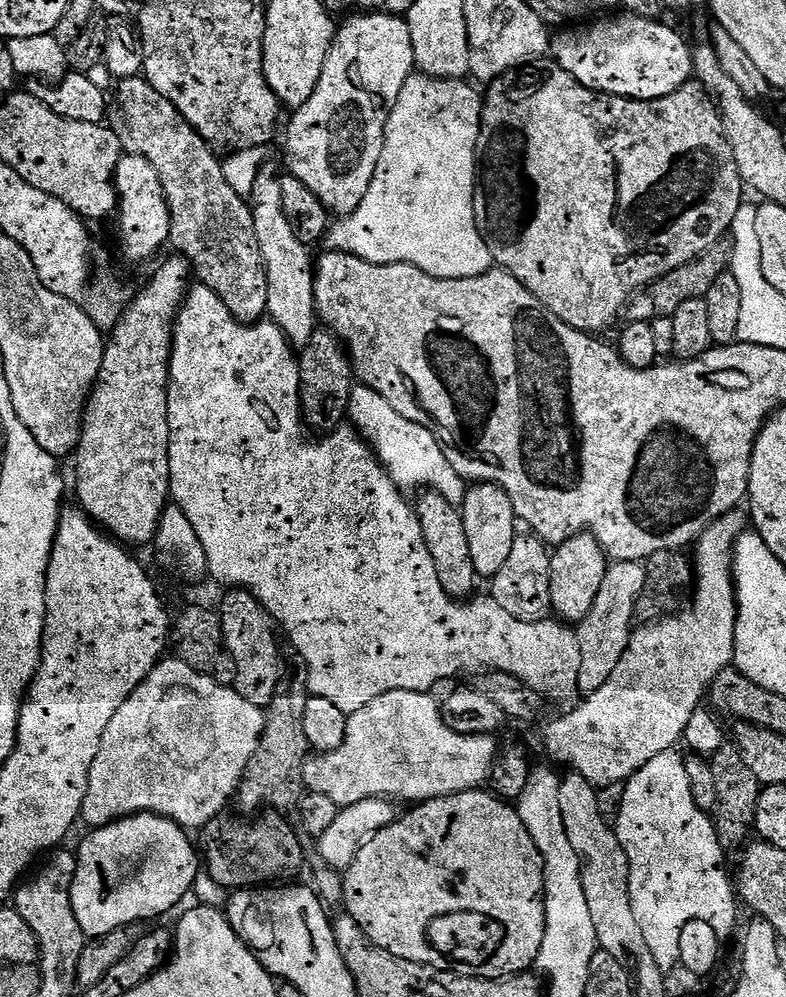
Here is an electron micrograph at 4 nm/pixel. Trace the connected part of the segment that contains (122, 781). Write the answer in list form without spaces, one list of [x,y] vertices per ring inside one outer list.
[[[179,658],[161,660],[152,673],[137,686],[134,694],[130,694],[130,698],[126,698],[126,702],[122,702],[118,714],[114,714],[114,718],[110,718],[110,726],[106,726],[106,734],[102,734],[102,746],[98,750],[98,758],[94,758],[94,766],[90,766],[86,798],[82,802],[82,810],[80,811],[83,823],[88,823],[87,827],[95,830],[104,828],[107,824],[112,824],[123,816],[137,816],[140,812],[152,812],[156,816],[165,816],[185,830],[207,828],[210,821],[215,820],[225,811],[224,807],[227,806],[228,799],[231,796],[233,799],[237,795],[246,766],[250,762],[250,758],[254,758],[254,754],[260,745],[260,739],[264,733],[265,719],[265,709],[250,706],[250,702],[246,702],[246,698],[237,694],[235,687],[219,684],[211,680],[209,676],[198,674],[198,670],[186,666],[186,662],[182,662]]]

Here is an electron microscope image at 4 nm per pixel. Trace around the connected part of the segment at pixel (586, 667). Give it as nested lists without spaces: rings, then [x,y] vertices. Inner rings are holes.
[[[617,560],[609,563],[606,578],[602,578],[602,590],[598,590],[598,598],[594,598],[594,606],[584,620],[579,621],[575,629],[578,646],[582,650],[582,670],[578,672],[580,692],[591,694],[596,692],[610,674],[622,662],[622,654],[626,654],[628,643],[634,631],[632,619],[638,613],[641,596],[646,586],[646,570],[644,564],[635,560]]]

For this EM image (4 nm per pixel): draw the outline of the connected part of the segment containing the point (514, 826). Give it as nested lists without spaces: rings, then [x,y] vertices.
[[[488,790],[459,792],[453,796],[439,796],[437,800],[426,800],[417,803],[408,813],[397,815],[396,821],[386,826],[350,862],[343,873],[344,898],[343,911],[366,934],[366,938],[374,946],[386,950],[394,958],[421,964],[427,968],[436,968],[440,972],[458,972],[462,976],[482,976],[485,980],[503,980],[510,976],[527,973],[535,965],[538,950],[542,950],[542,938],[546,934],[546,910],[544,909],[544,863],[542,854],[538,854],[538,846],[534,846],[534,838],[530,838],[526,825],[509,801]]]

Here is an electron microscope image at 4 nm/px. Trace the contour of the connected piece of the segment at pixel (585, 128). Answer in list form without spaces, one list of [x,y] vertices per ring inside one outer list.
[[[544,58],[539,62],[525,63],[523,66],[515,68],[514,71],[507,72],[499,80],[491,81],[487,88],[488,96],[486,92],[482,100],[480,137],[476,143],[476,193],[474,194],[476,225],[478,225],[480,232],[484,236],[484,241],[490,250],[493,261],[514,278],[518,278],[518,282],[522,282],[522,286],[526,286],[526,290],[530,290],[530,294],[534,294],[534,298],[538,298],[538,302],[542,302],[542,306],[546,306],[546,310],[550,310],[559,320],[566,322],[571,328],[589,334],[604,334],[600,332],[606,331],[615,322],[616,315],[619,312],[621,315],[625,311],[626,301],[631,297],[632,293],[647,289],[654,281],[662,279],[666,274],[670,274],[670,270],[678,270],[678,266],[696,260],[703,252],[710,250],[715,244],[721,243],[729,235],[729,228],[731,223],[734,222],[734,216],[738,213],[740,204],[745,203],[746,196],[744,196],[744,192],[746,193],[746,185],[738,174],[738,162],[734,162],[732,157],[732,147],[728,145],[728,139],[724,133],[724,123],[720,117],[720,109],[712,103],[712,99],[698,82],[683,84],[674,94],[666,94],[666,98],[661,100],[632,100],[628,96],[607,96],[604,92],[590,90],[586,86],[582,86],[570,74],[566,74],[566,70],[559,68],[551,59]]]

